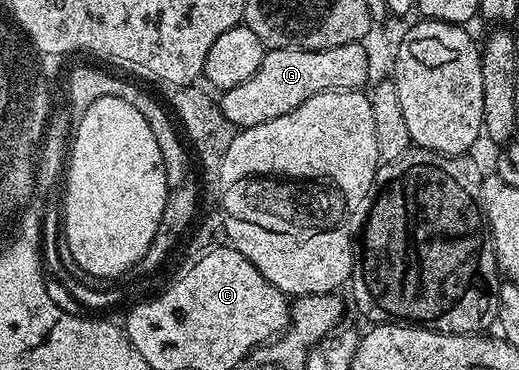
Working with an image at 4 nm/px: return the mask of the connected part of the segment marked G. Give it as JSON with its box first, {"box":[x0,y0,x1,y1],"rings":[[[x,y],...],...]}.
{"box":[219,42,368,129],"rings":[[[363,42],[338,45],[334,49],[301,51],[299,47],[273,47],[265,50],[262,65],[242,85],[234,85],[219,96],[222,113],[236,129],[274,121],[302,101],[327,91],[355,91],[368,79],[368,51]]]}

